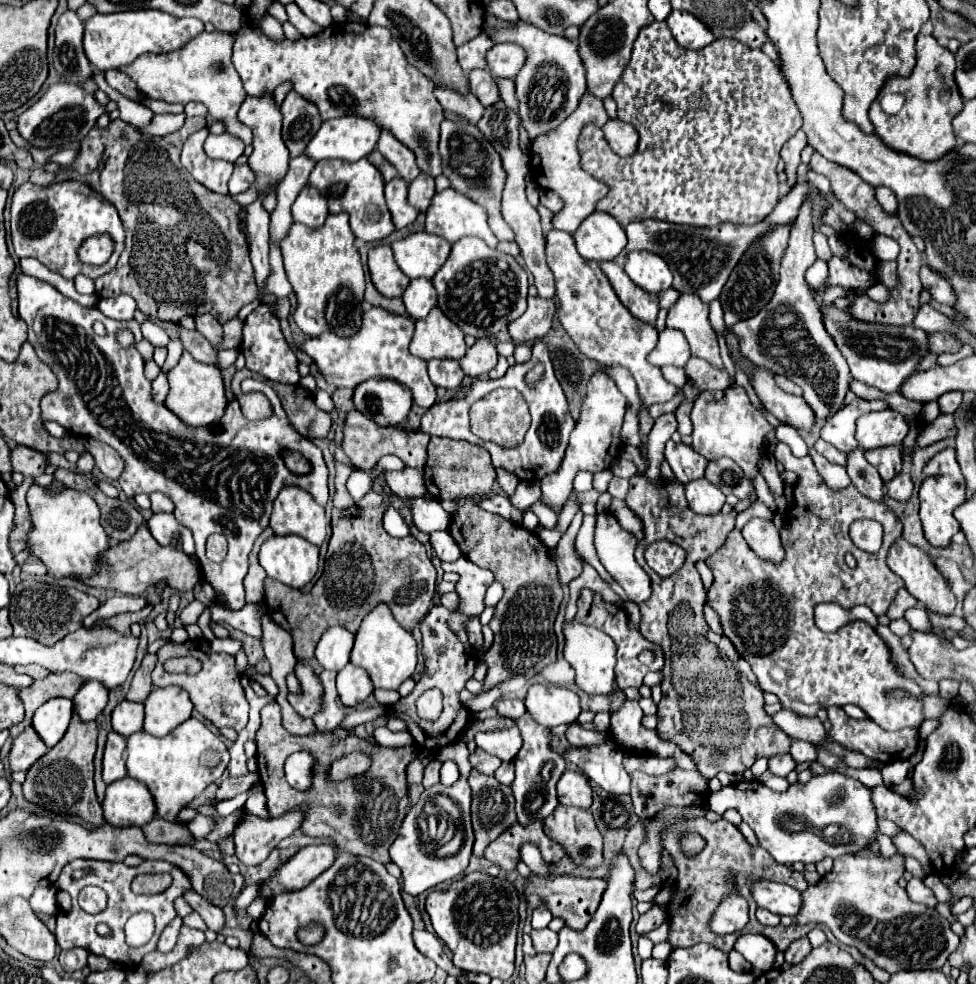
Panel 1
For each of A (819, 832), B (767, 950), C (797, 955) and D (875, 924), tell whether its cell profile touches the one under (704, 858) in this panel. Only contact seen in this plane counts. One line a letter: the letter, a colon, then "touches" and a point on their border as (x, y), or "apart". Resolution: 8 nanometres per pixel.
A: touches (772, 857)
B: touches (757, 933)
C: touches (793, 941)
D: touches (806, 923)

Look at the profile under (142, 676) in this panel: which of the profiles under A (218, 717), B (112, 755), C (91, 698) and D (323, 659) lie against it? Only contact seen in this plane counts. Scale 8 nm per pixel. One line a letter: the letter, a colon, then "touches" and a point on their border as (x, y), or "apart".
A: touches (152, 671)
B: apart
C: apart
D: apart

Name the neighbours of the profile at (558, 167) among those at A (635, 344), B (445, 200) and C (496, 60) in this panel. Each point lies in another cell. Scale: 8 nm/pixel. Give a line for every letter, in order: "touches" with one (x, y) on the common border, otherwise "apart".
A: touches (563, 231)
B: apart
C: apart

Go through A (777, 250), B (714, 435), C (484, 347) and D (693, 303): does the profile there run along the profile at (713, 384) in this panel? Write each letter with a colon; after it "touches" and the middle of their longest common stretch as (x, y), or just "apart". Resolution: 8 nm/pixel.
A: apart
B: touches (716, 389)
C: apart
D: touches (708, 362)

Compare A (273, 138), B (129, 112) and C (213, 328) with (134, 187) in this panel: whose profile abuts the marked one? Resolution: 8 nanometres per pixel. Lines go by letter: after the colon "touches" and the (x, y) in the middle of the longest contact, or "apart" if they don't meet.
A: touches (236, 201)
B: touches (130, 123)
C: touches (211, 315)

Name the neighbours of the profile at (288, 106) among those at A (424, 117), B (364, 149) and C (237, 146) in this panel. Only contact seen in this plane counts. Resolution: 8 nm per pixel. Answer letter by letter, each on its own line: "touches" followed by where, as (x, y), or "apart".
A: touches (309, 101)
B: touches (312, 137)
C: apart

